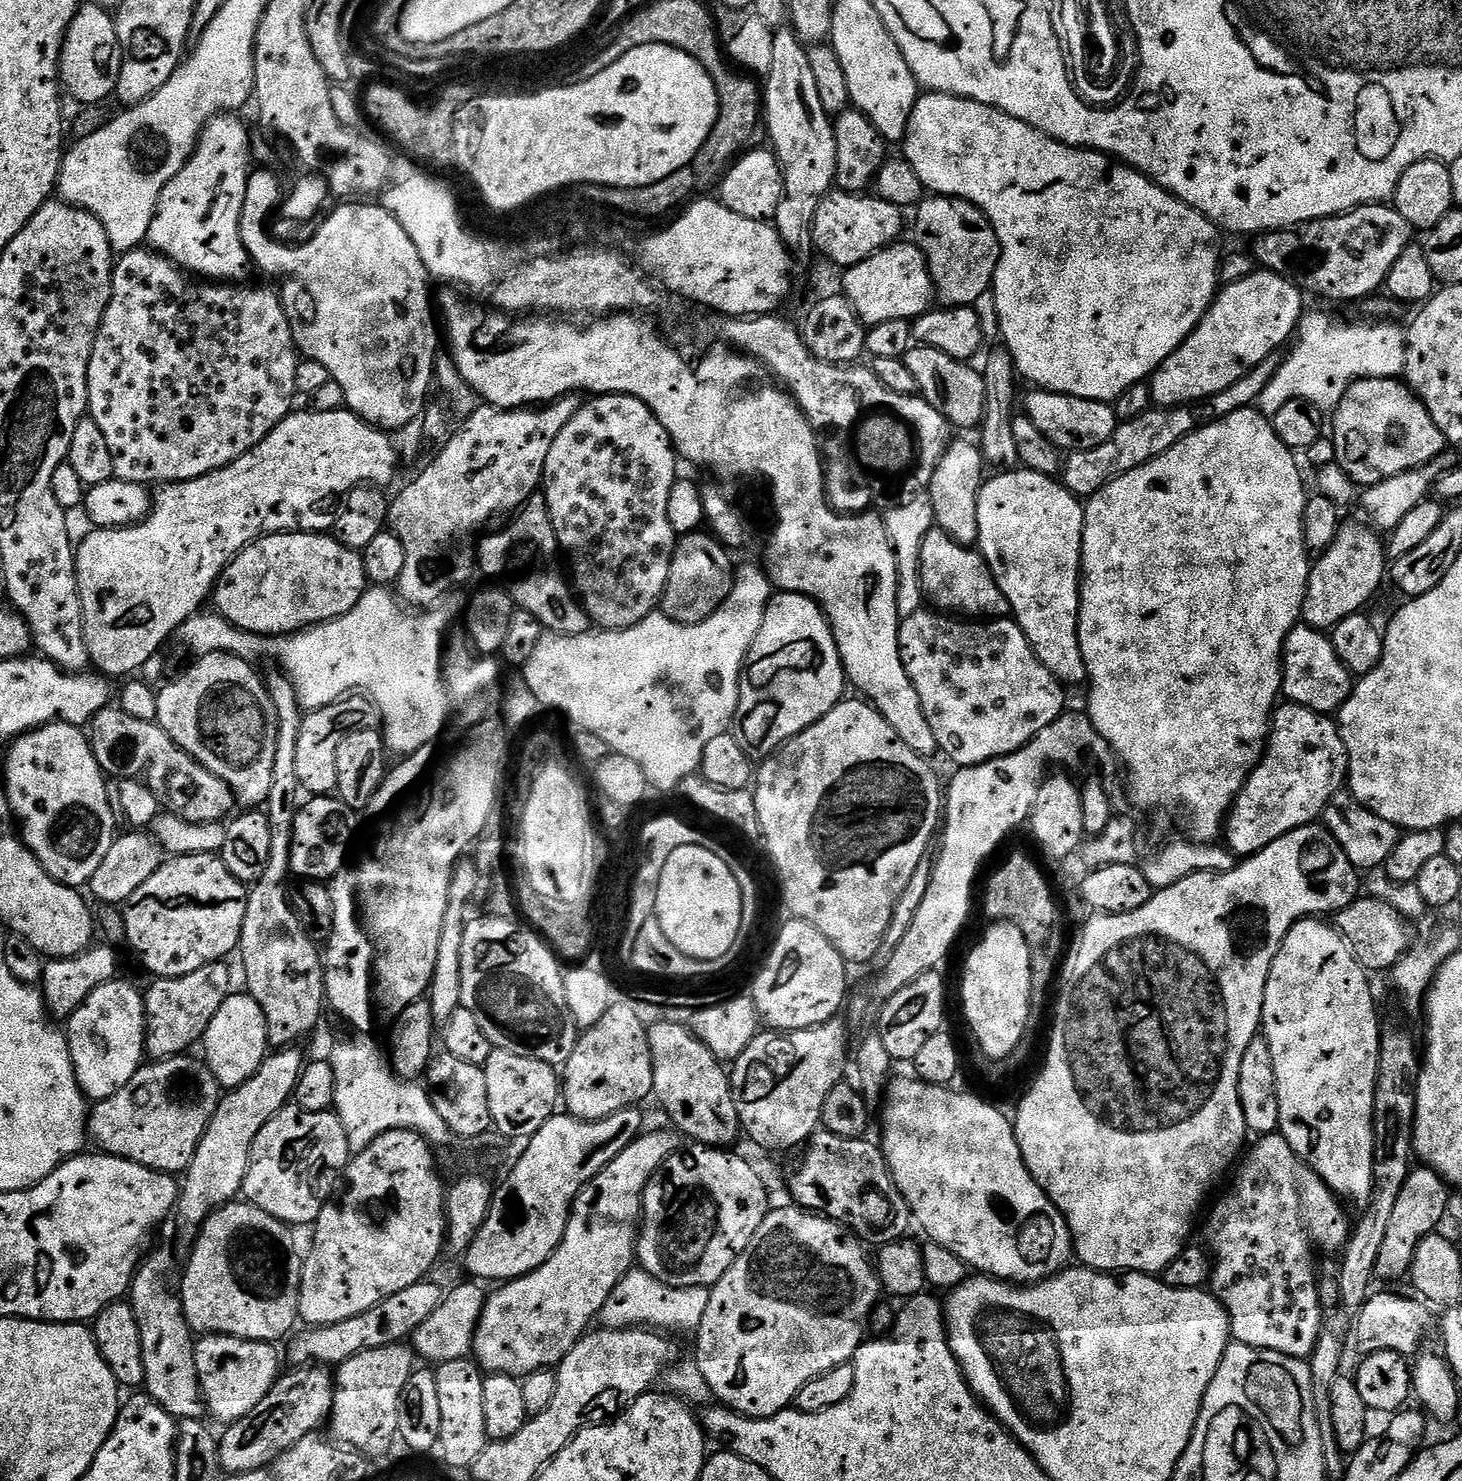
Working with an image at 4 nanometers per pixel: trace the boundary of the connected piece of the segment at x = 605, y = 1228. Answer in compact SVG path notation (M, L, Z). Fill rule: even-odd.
M675 1131L642 1134L626 1150L604 1167L578 1194L572 1203L568 1229L560 1245L545 1264L528 1276L501 1283L496 1293L484 1301L484 1312L476 1328L471 1355L488 1374L506 1374L523 1378L543 1368L552 1370L570 1354L570 1350L593 1327L606 1298L634 1267L636 1238L642 1215L642 1197L650 1178L664 1164L664 1159L677 1151Z

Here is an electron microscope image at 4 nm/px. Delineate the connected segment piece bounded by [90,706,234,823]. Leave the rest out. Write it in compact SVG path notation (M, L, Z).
M109 706L96 713L90 722L92 753L105 777L121 776L124 782L139 782L147 786L158 798L161 809L172 813L190 823L218 823L233 815L234 797L226 784L214 774L203 768L192 756L182 749L155 722L142 722L139 718L130 718L118 706Z

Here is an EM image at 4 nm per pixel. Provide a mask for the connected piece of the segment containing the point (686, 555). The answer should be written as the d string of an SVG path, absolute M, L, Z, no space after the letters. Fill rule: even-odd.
M697 530L679 537L676 552L672 556L662 611L665 616L678 621L679 624L697 624L710 618L710 614L714 614L714 610L718 610L718 606L726 602L732 589L734 563L732 564L731 558L728 557L729 549L715 536L711 534L703 536L702 533L703 531Z

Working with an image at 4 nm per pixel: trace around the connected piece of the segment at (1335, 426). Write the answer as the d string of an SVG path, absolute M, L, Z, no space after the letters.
M1366 378L1355 380L1346 390L1340 405L1334 409L1330 420L1330 439L1336 447L1336 463L1357 486L1377 484L1386 478L1394 478L1394 474L1409 472L1424 464L1431 464L1446 448L1444 436L1434 426L1434 418L1426 410L1419 396L1408 387L1407 383L1393 378Z

